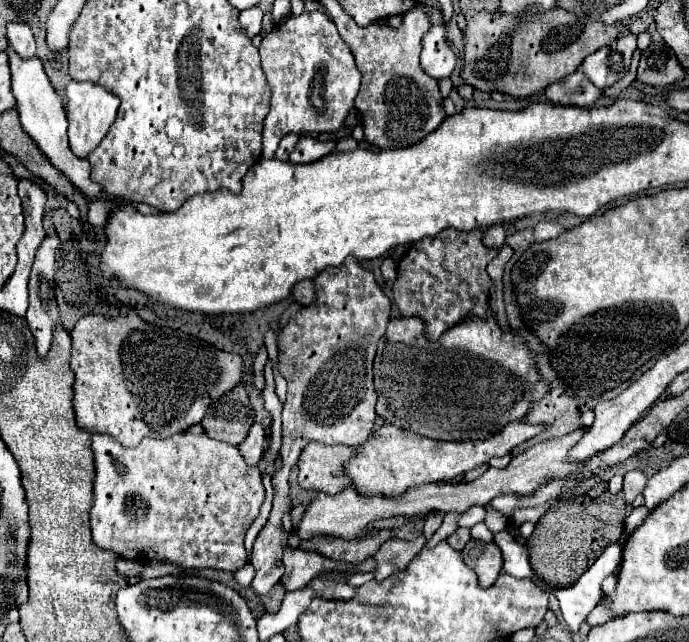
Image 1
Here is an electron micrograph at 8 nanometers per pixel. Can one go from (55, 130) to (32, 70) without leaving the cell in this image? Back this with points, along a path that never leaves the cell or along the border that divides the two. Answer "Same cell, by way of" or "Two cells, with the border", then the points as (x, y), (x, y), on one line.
Same cell, by way of (41, 100)

